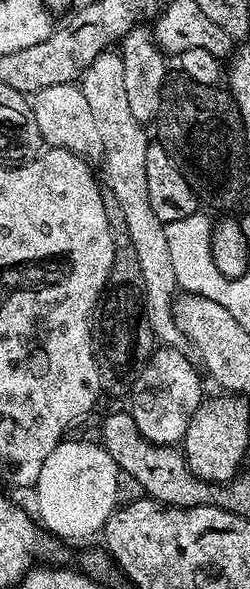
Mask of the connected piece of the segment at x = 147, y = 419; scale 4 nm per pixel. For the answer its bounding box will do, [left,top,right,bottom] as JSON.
[130,344,206,444]

